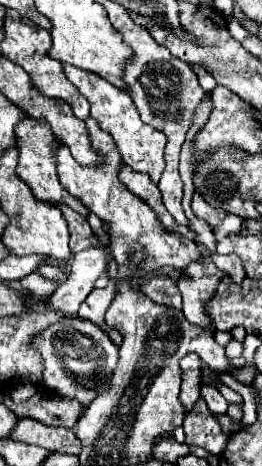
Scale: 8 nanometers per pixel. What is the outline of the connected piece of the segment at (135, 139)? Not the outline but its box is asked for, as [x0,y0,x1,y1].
[64,65,166,185]

